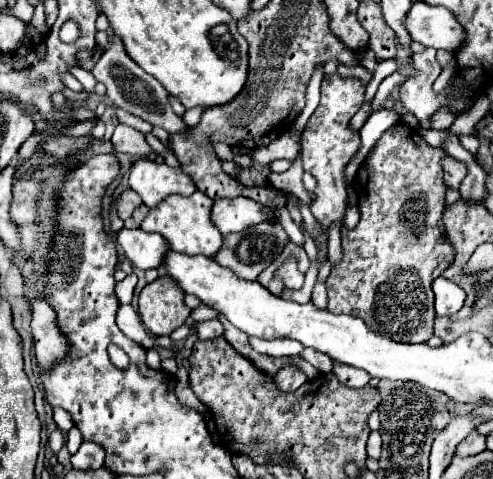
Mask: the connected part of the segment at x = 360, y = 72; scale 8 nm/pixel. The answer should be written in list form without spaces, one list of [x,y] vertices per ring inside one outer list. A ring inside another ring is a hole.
[[[357,64],[357,66],[339,66],[337,72],[339,72],[341,76],[353,76],[353,78],[359,78],[359,80],[363,80],[365,84],[367,84],[367,82],[371,80],[371,76],[373,76],[373,72],[367,70],[365,66],[361,66],[361,64]]]

